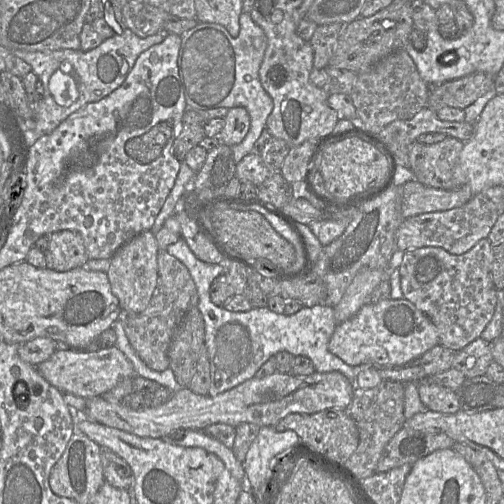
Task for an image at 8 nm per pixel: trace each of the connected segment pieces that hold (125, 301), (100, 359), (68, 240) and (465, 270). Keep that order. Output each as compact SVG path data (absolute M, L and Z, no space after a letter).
M144 231L122 245L110 258L109 278L111 291L118 299L121 309L140 313L148 306L158 280L158 246L155 235Z
M60 345L49 359L36 368L46 381L62 393L84 399L101 396L113 389L122 379L136 375L132 363L115 345L98 351L71 349Z
M62 230L49 235L45 258L46 268L57 272L82 267L89 259L81 235L71 230Z
M488 238L481 239L462 255L450 254L439 247L409 249L392 255L391 268L399 270L403 298L413 303L430 319L436 327L439 344L452 351L460 351L479 338L493 317L501 293L495 288L491 278L493 256L493 245Z

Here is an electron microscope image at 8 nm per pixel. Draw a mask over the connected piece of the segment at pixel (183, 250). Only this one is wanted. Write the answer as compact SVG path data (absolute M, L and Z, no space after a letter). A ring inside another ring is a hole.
M184 239L170 244L166 250L189 270L195 283L199 301L197 307L205 324L205 341L198 358L196 371L188 388L198 395L216 396L255 376L258 369L280 351L294 356L306 356L320 373L338 371L355 385L358 368L343 362L328 350L328 343L336 327L333 307L328 305L303 306L292 315L277 314L268 307L252 308L246 312L233 312L215 305L210 298L210 285L222 273L222 264L199 260Z

